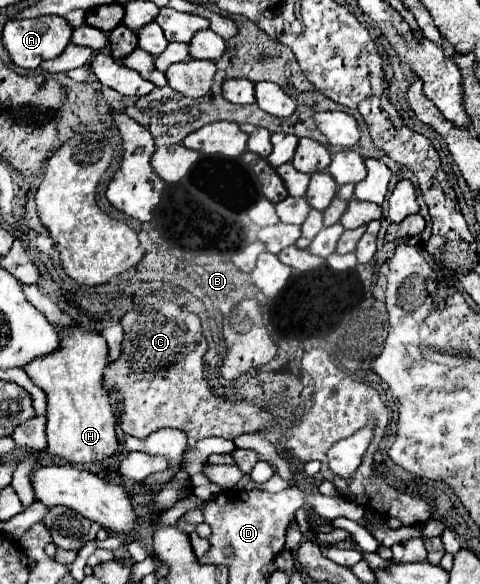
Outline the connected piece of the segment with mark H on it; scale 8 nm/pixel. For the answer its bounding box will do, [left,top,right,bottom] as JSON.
[23,323,117,463]

